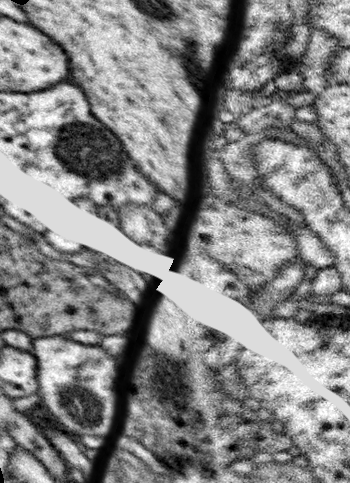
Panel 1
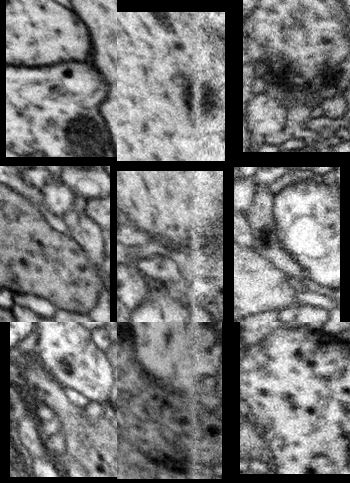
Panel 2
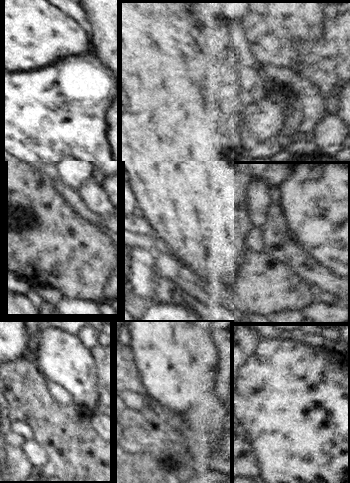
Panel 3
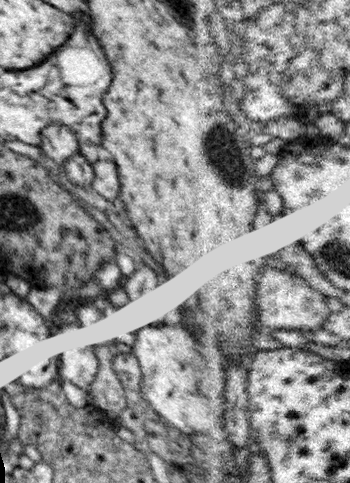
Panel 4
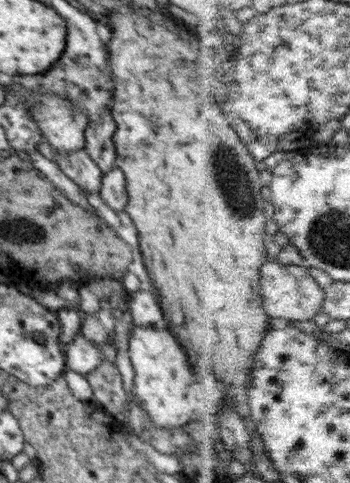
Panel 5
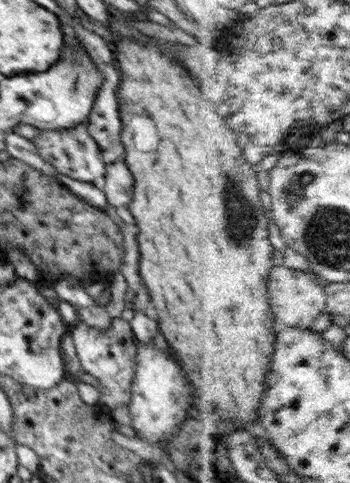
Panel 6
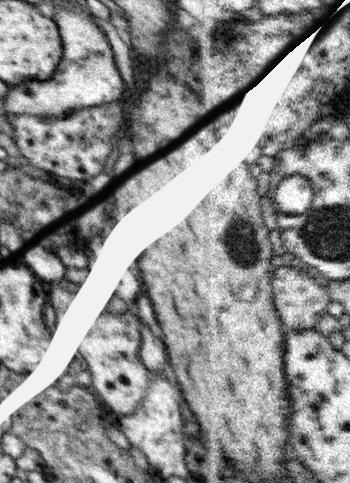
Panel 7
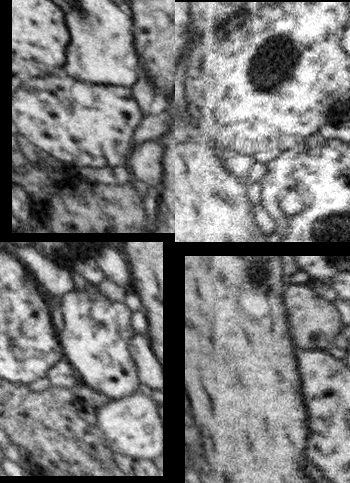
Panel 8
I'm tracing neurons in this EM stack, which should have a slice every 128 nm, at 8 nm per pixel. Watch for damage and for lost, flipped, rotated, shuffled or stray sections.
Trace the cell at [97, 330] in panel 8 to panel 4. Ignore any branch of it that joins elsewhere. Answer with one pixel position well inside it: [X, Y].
[78, 364]

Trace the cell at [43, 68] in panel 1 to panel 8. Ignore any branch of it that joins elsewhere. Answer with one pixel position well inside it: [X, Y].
[23, 32]

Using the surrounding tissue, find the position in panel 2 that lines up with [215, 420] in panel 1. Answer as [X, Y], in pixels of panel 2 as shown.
[198, 419]

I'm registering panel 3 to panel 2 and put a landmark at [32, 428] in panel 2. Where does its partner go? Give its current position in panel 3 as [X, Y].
[16, 432]

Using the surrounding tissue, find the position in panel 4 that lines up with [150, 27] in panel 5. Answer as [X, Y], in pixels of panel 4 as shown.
[143, 12]

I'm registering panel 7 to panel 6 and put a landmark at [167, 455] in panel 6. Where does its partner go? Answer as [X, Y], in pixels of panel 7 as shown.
[176, 462]

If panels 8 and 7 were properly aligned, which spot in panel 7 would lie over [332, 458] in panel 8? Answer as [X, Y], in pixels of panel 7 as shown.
[332, 455]

